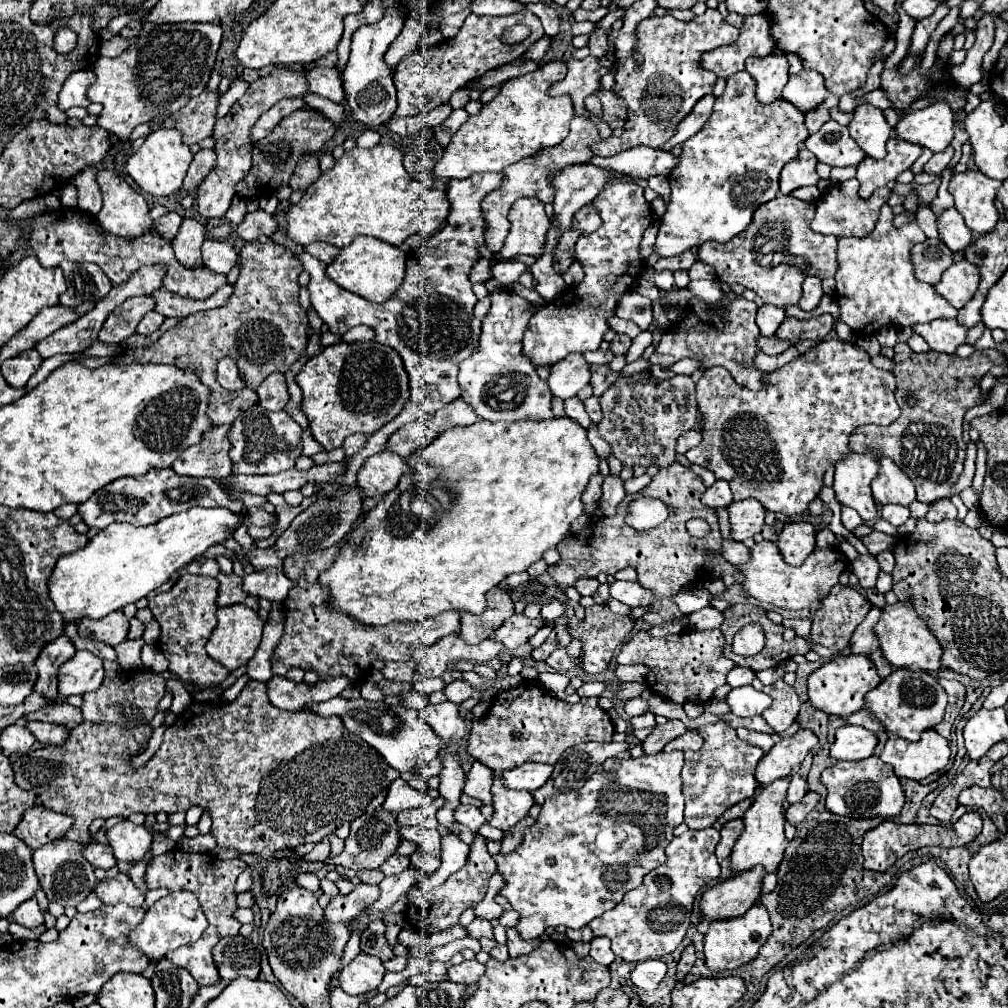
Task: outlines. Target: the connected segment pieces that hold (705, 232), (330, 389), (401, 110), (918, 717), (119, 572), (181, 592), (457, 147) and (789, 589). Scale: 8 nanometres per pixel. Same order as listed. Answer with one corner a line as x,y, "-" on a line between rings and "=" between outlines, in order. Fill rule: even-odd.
747,71
731,75
731,79
727,79
725,93
715,101
709,121
699,133
683,143
679,165
669,173
671,203
667,213
661,217
655,251
661,257
681,255
683,251
709,239
725,243
741,233
751,223
755,209
777,197
779,173
799,155
799,149
807,137
809,131
803,111
795,111
795,107
791,107
791,103
781,97
775,99
775,103
759,103
759,99
755,99
755,81
751,75
747,75
=
343,341
325,347
319,355
303,365
295,381
303,391
301,411
309,419
311,433
315,441
321,443
327,451
341,447
349,435
373,435
385,423
389,423
411,399
409,377
401,355
377,341
=
519,11
515,15
505,15
505,17
477,17
477,15
469,15
469,19
463,23
461,31
435,45
429,49
417,49
413,55
405,57
395,73
395,87
397,87
397,111
395,117
405,117
405,115
417,115
417,113
429,113
435,107
441,107
449,101
449,97
453,95
453,91
465,87
469,81
473,81
475,77
483,75
489,69
495,69
499,65
511,63
517,57
521,57
529,45
533,45
541,35
543,35
543,25
539,21
537,15
533,15
531,11
-
513,25
527,25
531,29
531,35
515,45
507,45
503,43
503,33
513,27
=
895,669
887,679
879,683
879,687
867,693
865,709
883,725
887,733
917,741
921,731
935,727
943,719
945,705
947,693
933,675
913,669
=
191,507
185,513
175,513
167,519
161,519
155,525
147,527
135,527
127,523
113,523
107,529
99,531
81,551
63,555
59,563
53,569
53,575
49,579
49,595
63,615
65,623
79,621
81,617
99,619
113,611
123,609
129,603
135,603
137,599
149,595
153,589
161,587
175,571
195,561
195,557
203,555
209,547
223,543
227,537
233,535
235,529
239,529
243,523
249,521
249,515
245,513
233,513
227,509
203,509
203,507
=
185,571
169,591
159,593
149,601
149,609
161,625
157,645
169,659
169,671
185,683
195,683
197,687
215,687
229,677
229,671
213,661
205,651
205,643
217,627
217,595
217,579
=
561,59
545,61
537,71
517,79
509,79
501,85
497,97
481,107
481,111
453,135
451,145
445,149
443,159
435,165
437,177
465,179
473,173
501,171
511,163
517,163
535,151
559,145
569,131
569,121
575,115
571,99
567,95
551,97
547,91
555,81
561,81
567,73
567,65
=
759,541
751,547
751,561
745,565
737,565
737,569
745,575
743,587
749,595
759,601
771,603
779,609
801,611
809,609
813,603
823,601
833,585
839,583
841,573
847,569
849,561
839,549
815,549
803,565
789,565
781,555
779,547
773,541

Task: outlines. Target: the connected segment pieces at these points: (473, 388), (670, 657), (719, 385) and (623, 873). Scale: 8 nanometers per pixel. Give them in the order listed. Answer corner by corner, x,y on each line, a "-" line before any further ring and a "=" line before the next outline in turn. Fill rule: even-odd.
499,289
489,293
491,309
483,319
479,347
469,359
459,363
461,397
473,407
473,411
487,421
519,421
519,419
549,419
551,391
547,381
537,375
535,363
523,355
521,339
523,331
533,317
533,305
513,293
511,289
-
503,395
511,399
501,399
=
685,629
681,635
671,635
671,637
651,637
647,631
637,631
629,643
625,643
617,655
617,663
621,665
635,665
635,663
645,663
651,667
647,675
647,687
673,701
673,703
696,702
705,703
711,699
715,687
725,685
727,673
737,667
723,655
725,647
725,637
719,629
709,629
709,631
693,631
=
831,339
831,341
819,341
815,343
813,349
809,349
807,353
795,357
791,363
787,363
785,367
773,371
767,379
767,385
761,389
761,391
751,391
739,383
735,383
735,379
731,377
731,373
725,369
725,367
711,367
711,369
705,369
703,375
699,377
697,381
697,407
699,407
699,413
701,413
701,421
703,421
703,441
693,447
691,451
685,453
685,457
691,461
691,463
697,463
697,465
703,465
707,469
711,469
715,473
717,479
725,479
729,485
731,485
731,491
733,491
733,501
741,501
741,499
747,499
747,497
753,497
757,499
759,503
763,503
769,511
775,511
775,513
783,513
783,515
801,515
803,511
807,511
809,503
819,495
821,487
823,487
823,475
829,467
833,467
849,449
847,449
847,443
849,443
849,435
857,429
857,427
863,427
863,425
887,425
887,423
893,423
897,417
899,417
899,405
895,401
895,375
891,375
891,371
883,371
879,367
875,367
871,363
871,355
861,349
859,345
855,343
843,343
839,339
=
659,751
655,755
647,755
643,753
641,757
631,757
631,759
607,759
599,771
595,771
591,775
591,779
587,779
587,783
579,789
579,791
569,791
569,793
559,793
559,795
551,795
545,799
539,817
535,819
535,823
531,827
527,827
527,831
523,833
523,841
521,845
509,853
509,855
501,855
497,853
493,859
497,863
497,873
503,877
505,885
499,889
499,895
505,897
511,903
511,909
515,909
519,913
519,921
515,925
515,929
519,931
521,939
537,939
543,935
543,929
547,927
571,927
571,929
581,929
583,925
591,923
591,919
603,915
605,911
613,909
627,891
639,887
643,883
643,877
657,869
663,861
665,861
665,847
671,843
673,839
673,829
679,827
683,823
683,809
685,809
685,799
683,799
683,785
681,785
681,769
683,769
683,751

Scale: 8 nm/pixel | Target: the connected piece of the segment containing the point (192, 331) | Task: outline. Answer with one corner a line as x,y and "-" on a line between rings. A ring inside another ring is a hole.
247,243
241,249
241,275
235,283
235,291
229,299
227,305
219,307
219,309
209,309
209,311
197,311
193,315
187,315
185,319
181,319
175,327
171,327
167,333
163,333
159,337
159,341
155,341
149,347
143,349
125,349
121,351
121,355
115,359
115,363
171,363
177,365
179,369
185,371
195,371
199,375
199,379
213,391
211,395
211,403
209,403
209,419
213,421
213,425
231,425
239,413
251,409
257,403
257,387
259,383
263,383
263,379
275,371
287,373
293,363
297,363
301,359
301,355
305,353
307,341
309,341
309,321
307,321
307,313
299,303
299,273
303,271
299,259
283,245
279,243
-
223,357
231,357
237,361
237,369
243,375
243,383
245,387
241,391
227,391
217,383
217,363

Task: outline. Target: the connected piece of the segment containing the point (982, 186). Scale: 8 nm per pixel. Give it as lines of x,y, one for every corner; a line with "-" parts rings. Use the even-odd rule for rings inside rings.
965,171
953,175
949,193
953,195
955,207
971,231
985,235
995,229
999,219
995,193
999,185
1001,181
987,179
987,175
981,175
981,171

